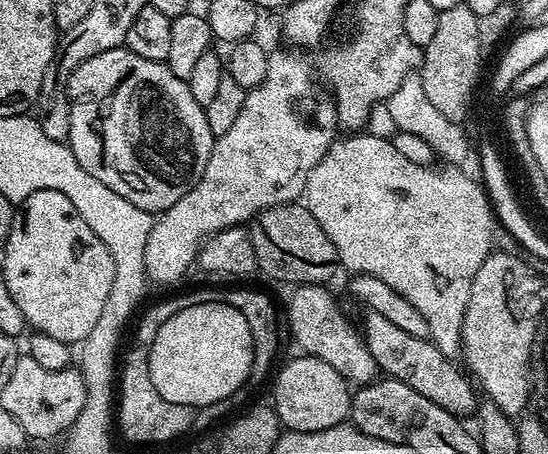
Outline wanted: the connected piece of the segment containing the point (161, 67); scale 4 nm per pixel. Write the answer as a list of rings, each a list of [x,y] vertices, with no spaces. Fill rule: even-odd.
[[[125,47],[101,51],[101,55],[85,59],[85,63],[71,73],[67,94],[71,100],[71,114],[66,144],[71,146],[77,163],[81,163],[93,179],[101,179],[105,187],[117,191],[121,199],[129,199],[129,203],[147,213],[158,215],[173,207],[173,203],[201,179],[216,137],[209,131],[204,105],[193,99],[187,82],[173,75],[166,63],[141,59],[141,55],[133,55],[133,51]]]

